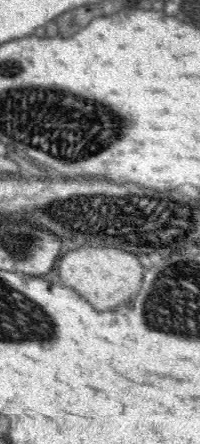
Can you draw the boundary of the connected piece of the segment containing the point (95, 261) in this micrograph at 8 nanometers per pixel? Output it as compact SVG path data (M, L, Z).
M85 246L75 252L67 252L57 260L59 276L63 284L73 286L81 296L85 296L97 310L113 310L117 304L127 304L141 290L145 268L141 258L133 252L117 250L117 248L93 248Z

